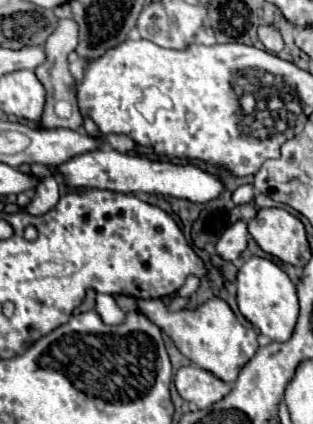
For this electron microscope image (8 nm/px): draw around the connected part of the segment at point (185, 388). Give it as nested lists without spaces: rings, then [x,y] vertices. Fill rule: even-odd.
[[[192,364],[184,366],[176,372],[174,384],[176,384],[178,394],[184,400],[194,402],[198,408],[208,408],[230,392],[228,384],[224,384],[222,380],[214,378],[214,374],[198,368],[198,366],[192,366]]]

